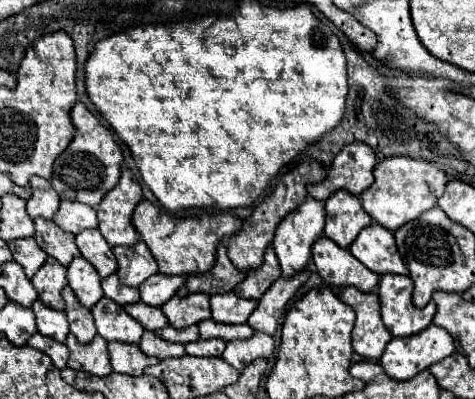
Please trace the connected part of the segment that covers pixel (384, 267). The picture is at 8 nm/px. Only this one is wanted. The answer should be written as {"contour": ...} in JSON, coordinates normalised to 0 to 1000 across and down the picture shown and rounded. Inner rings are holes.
{"contour":[[[783,559],[758,579],[758,589],[737,614],[737,634],[796,689],[808,684],[859,689],[859,674],[838,639],[829,589],[796,559]]]}

